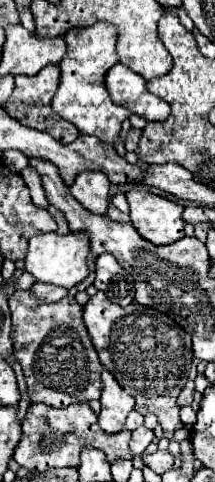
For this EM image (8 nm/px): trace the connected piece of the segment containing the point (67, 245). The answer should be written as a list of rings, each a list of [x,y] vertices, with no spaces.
[[[43,233],[43,235],[35,235],[29,241],[25,267],[37,281],[71,289],[89,275],[89,267],[87,267],[89,253],[91,253],[89,237],[85,237],[85,233],[67,233],[67,235]]]

